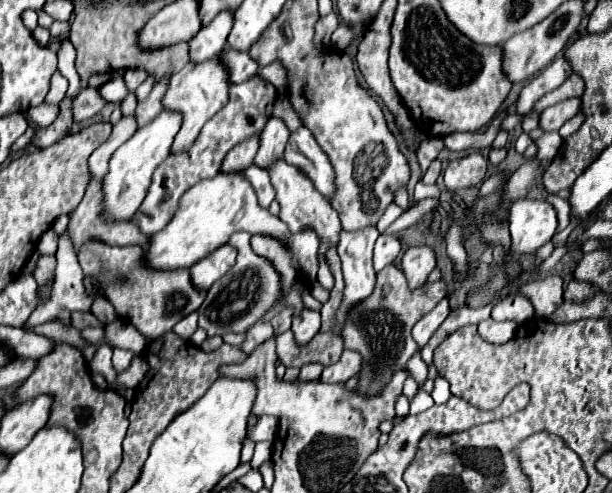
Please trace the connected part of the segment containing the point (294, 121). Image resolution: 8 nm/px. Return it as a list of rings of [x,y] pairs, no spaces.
[[[279,97],[275,102],[274,115],[272,115],[272,117],[278,117],[278,119],[286,121],[286,127],[288,127],[291,132],[302,126],[303,123],[294,109],[292,109],[292,105],[290,101],[288,101],[288,97]]]

